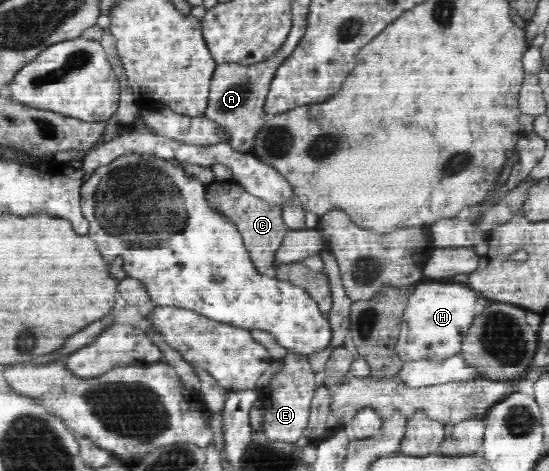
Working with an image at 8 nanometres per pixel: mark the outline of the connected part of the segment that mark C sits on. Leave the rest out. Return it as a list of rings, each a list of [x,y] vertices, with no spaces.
[[[214,180],[206,186],[205,196],[208,196],[208,204],[216,204],[224,217],[238,229],[243,236],[244,246],[251,256],[253,265],[258,272],[266,273],[272,269],[276,251],[280,248],[286,233],[290,230],[283,220],[283,208],[279,204],[268,204],[265,200],[250,194],[234,180]]]

